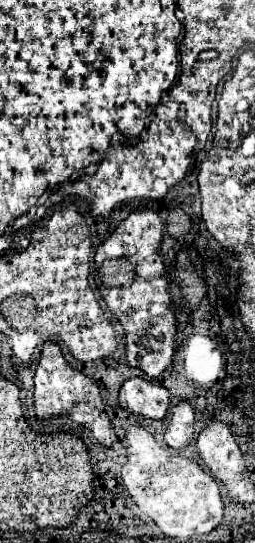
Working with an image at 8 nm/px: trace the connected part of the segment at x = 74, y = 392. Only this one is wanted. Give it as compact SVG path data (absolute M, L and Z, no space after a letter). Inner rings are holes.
M47 341L43 345L41 357L39 357L39 365L37 365L37 373L35 373L35 411L41 419L55 417L55 415L71 417L73 421L85 425L95 435L95 439L105 447L113 447L113 443L117 443L115 429L105 413L99 385L91 377L73 369L65 361L61 347L53 341Z

